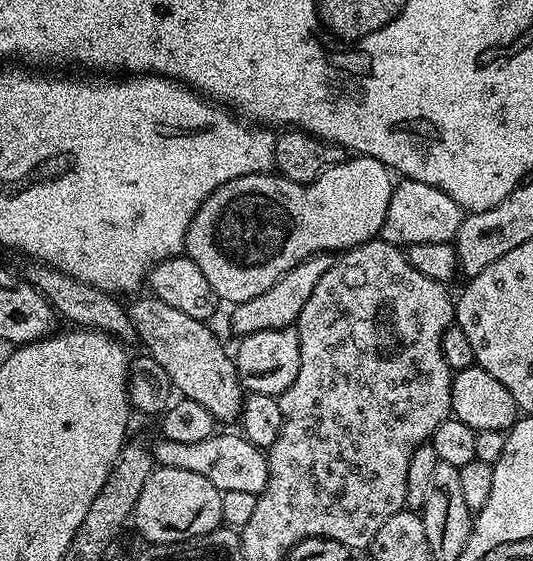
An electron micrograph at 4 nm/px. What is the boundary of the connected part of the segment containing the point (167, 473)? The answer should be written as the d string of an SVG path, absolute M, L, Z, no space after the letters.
M158 466L148 476L148 480L140 492L140 500L136 500L132 526L135 526L147 538L145 541L150 544L183 542L189 538L212 532L223 525L220 512L221 499L222 491L214 487L212 480L204 480L204 476L196 476L196 472L184 472L184 468Z

